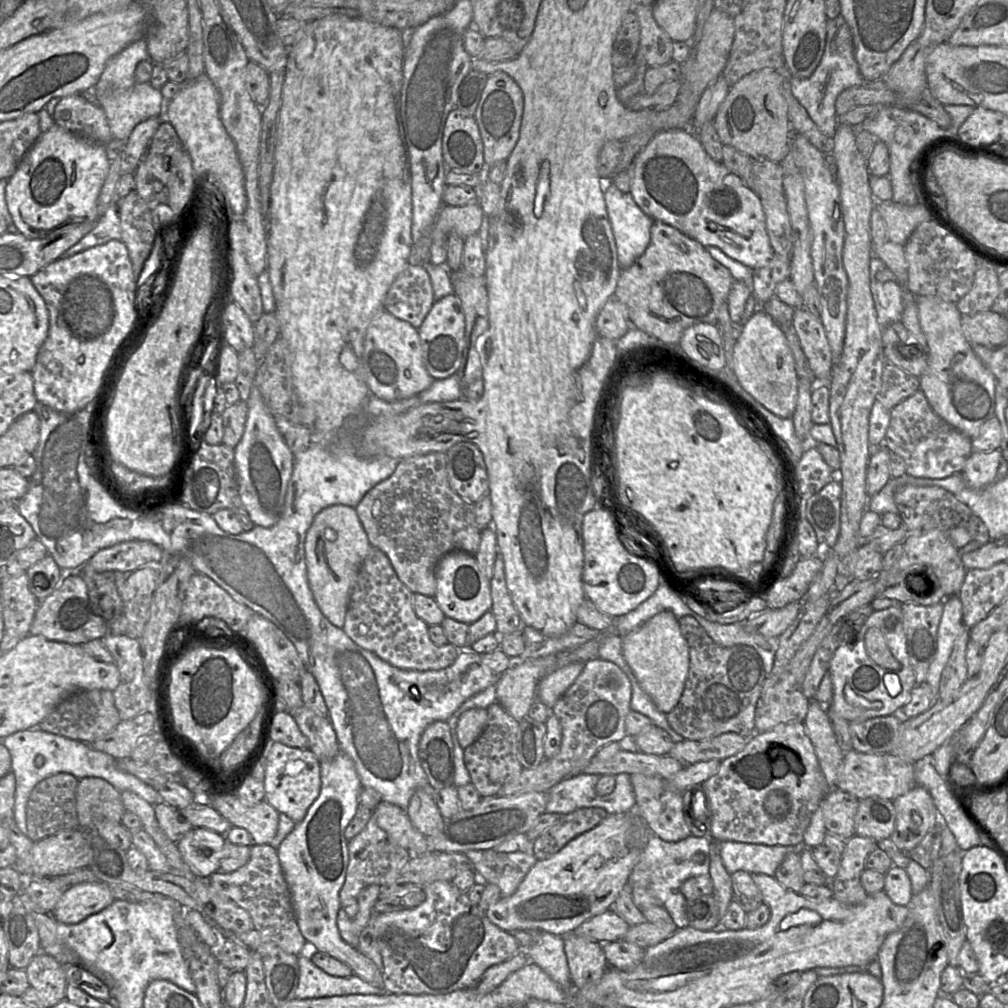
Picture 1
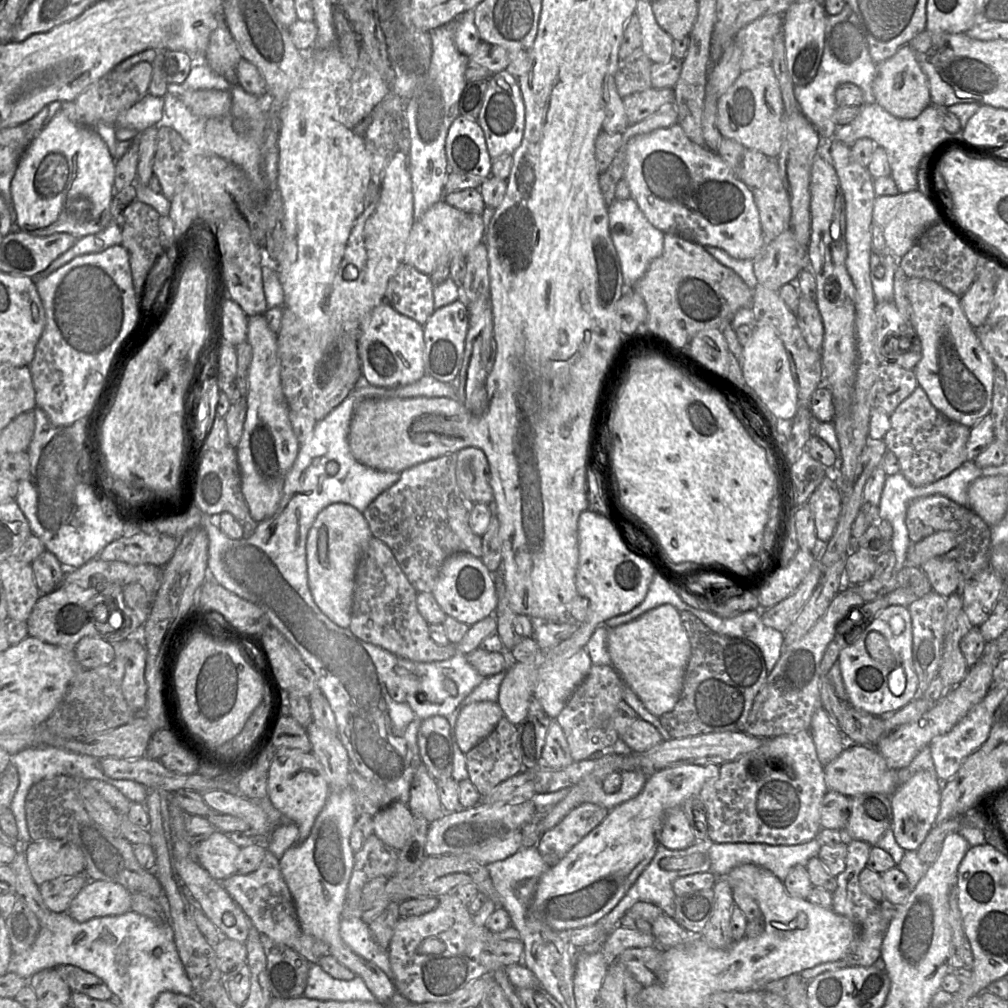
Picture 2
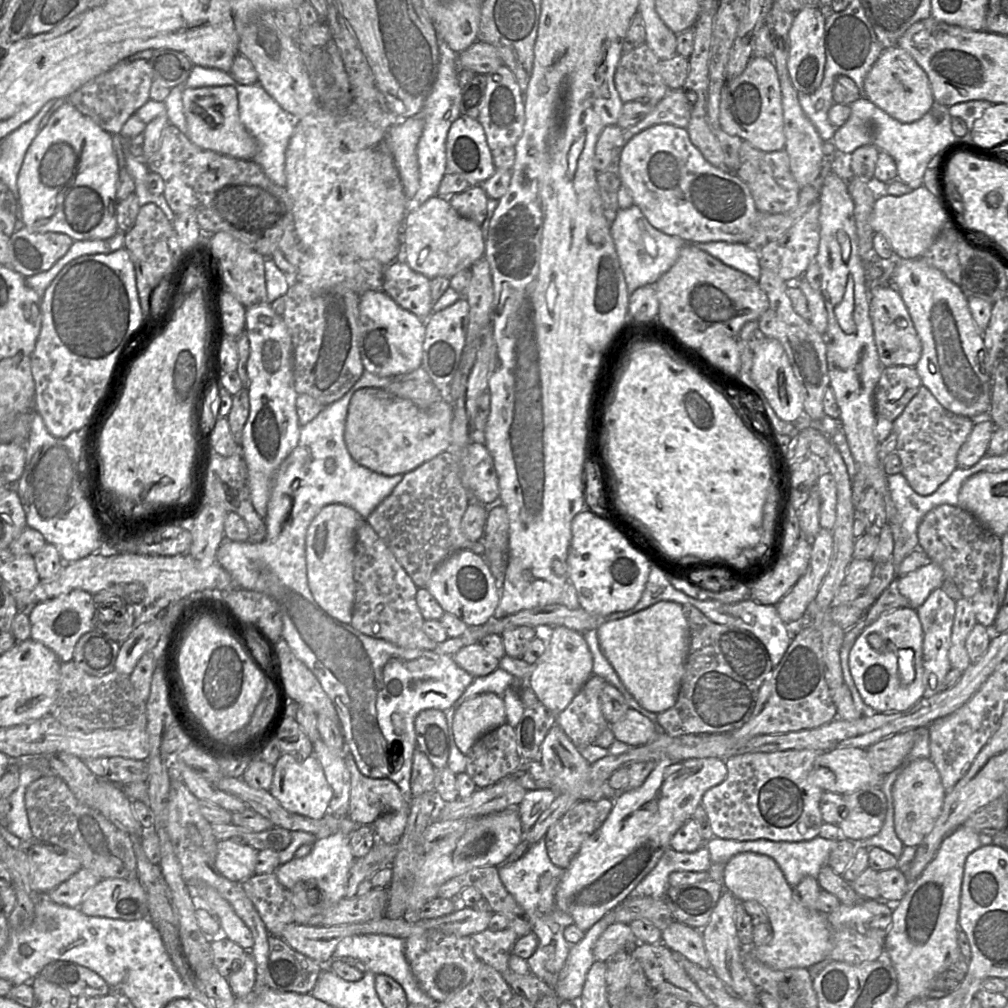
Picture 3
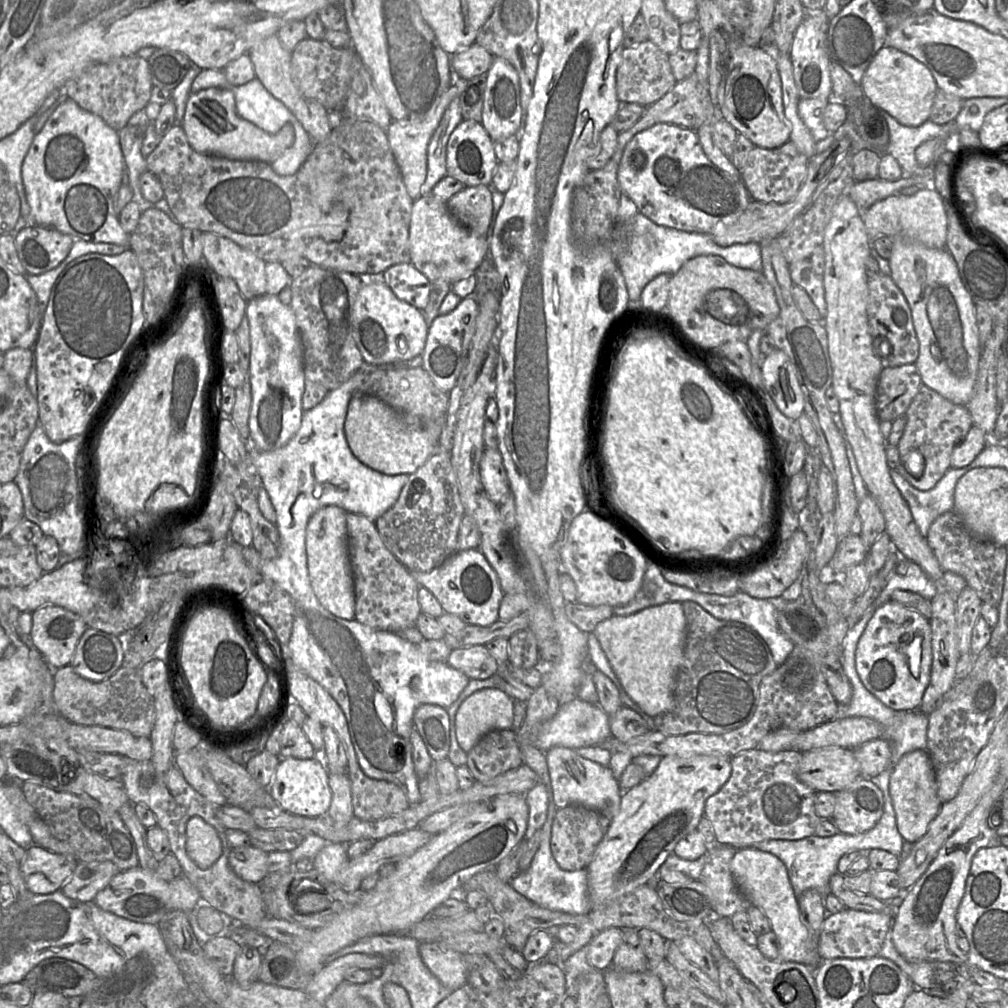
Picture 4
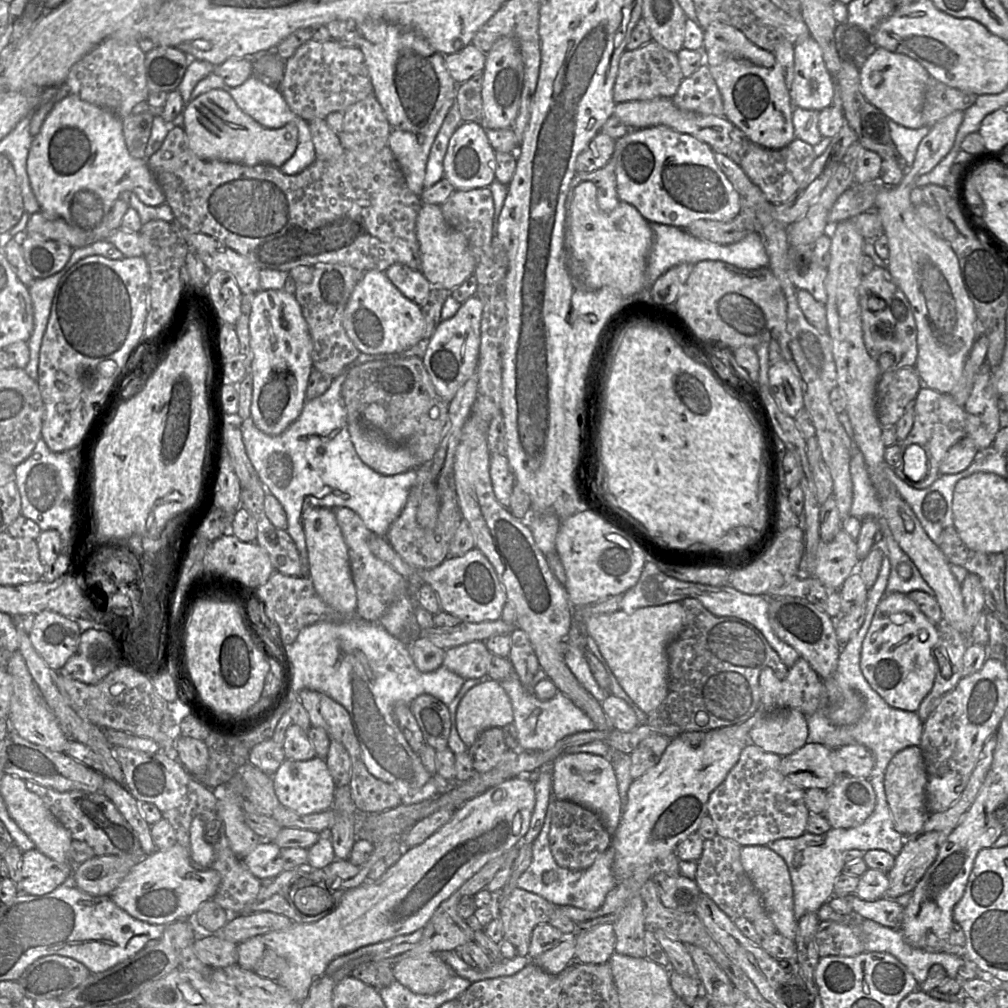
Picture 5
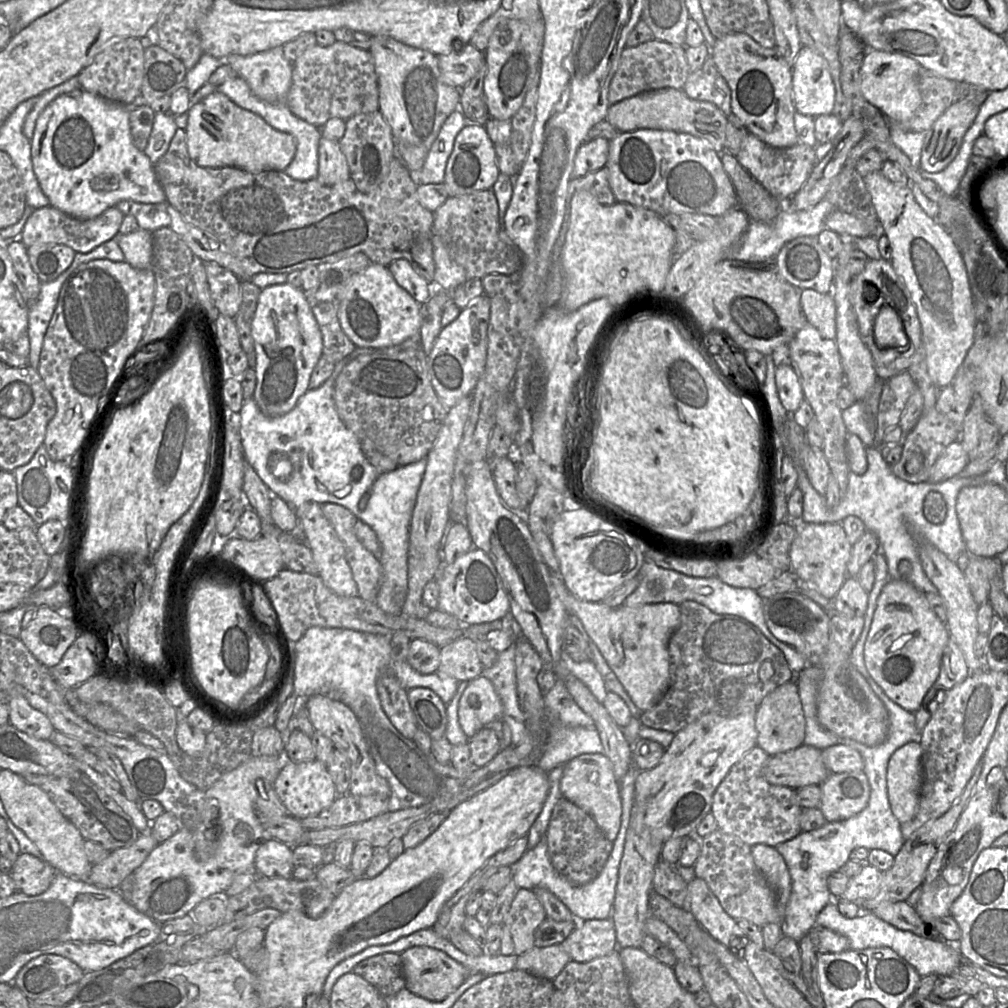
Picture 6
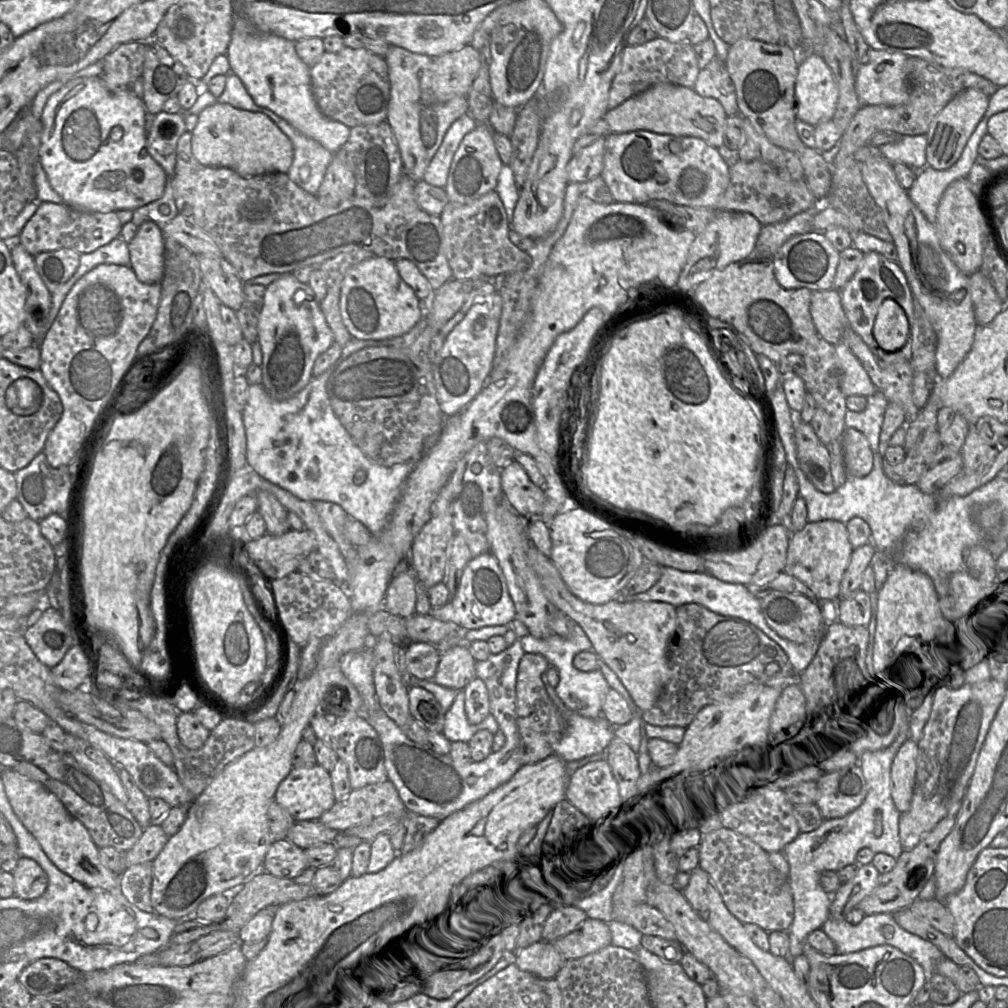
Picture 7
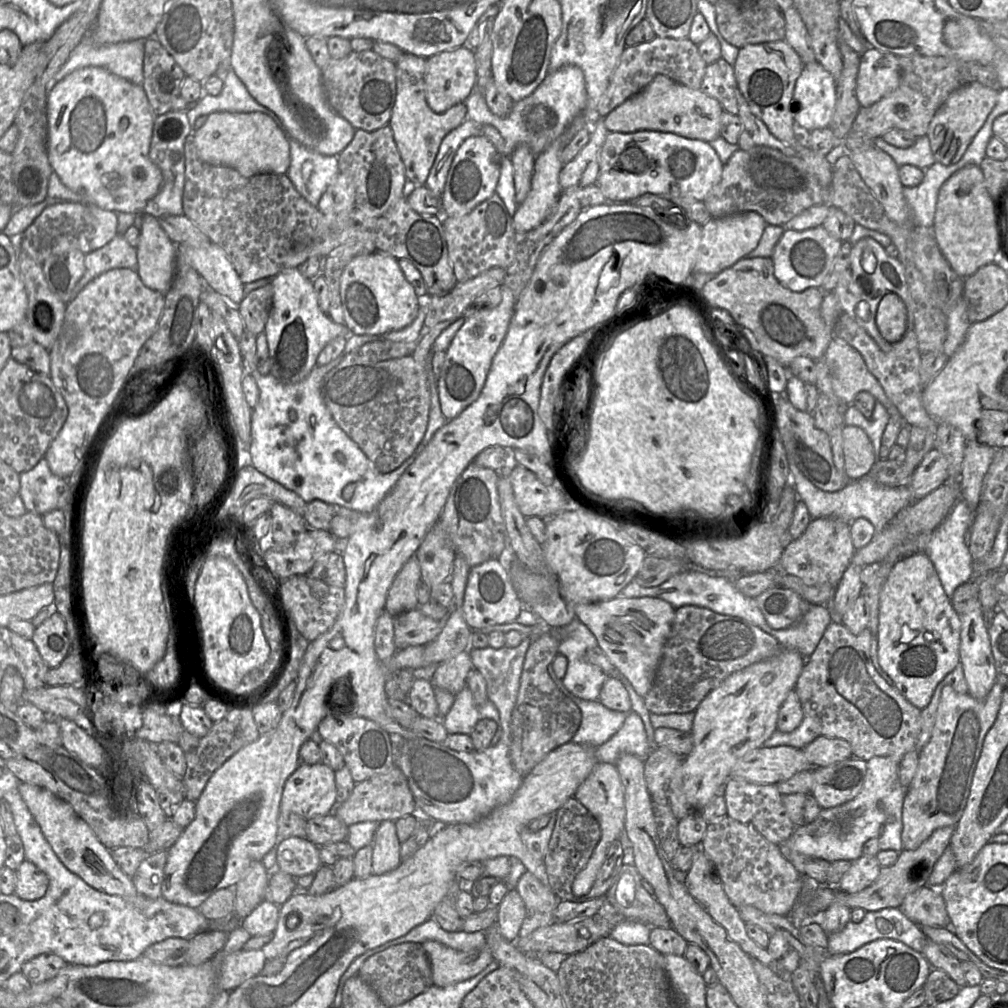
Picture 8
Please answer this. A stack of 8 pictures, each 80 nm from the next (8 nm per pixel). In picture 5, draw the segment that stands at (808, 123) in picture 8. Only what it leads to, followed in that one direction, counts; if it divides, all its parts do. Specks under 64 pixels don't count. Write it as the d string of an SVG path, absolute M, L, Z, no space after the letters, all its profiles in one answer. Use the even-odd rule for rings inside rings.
M811 36L795 44L794 79L790 88L790 97L793 106L820 112L832 105L834 93L834 78L826 67L819 44Z

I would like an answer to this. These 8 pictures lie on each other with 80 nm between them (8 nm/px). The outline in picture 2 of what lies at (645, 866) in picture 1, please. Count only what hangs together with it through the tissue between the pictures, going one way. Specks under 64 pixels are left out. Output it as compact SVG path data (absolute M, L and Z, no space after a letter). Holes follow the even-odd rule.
M696 840L691 846L680 849L680 850L670 850L663 846L662 844L657 845L656 853L651 860L651 862L648 864L648 866L644 869L644 871L641 873L641 875L638 877L638 879L635 881L635 883L631 886L631 888L628 890L628 892L625 894L625 896L622 898L622 900L618 903L618 905L606 916L604 916L602 919L600 919L596 924L599 924L602 928L602 931L604 933L603 937L591 944L588 944L584 946L582 950L587 953L594 953L597 951L601 951L602 944L604 942L604 939L609 935L609 933L620 924L620 919L627 913L627 911L637 902L644 901L644 902L650 902L653 903L659 907L662 908L664 914L674 918L675 917L675 898L676 894L673 889L673 883L674 881L679 877L684 877L696 873L705 873L711 871L711 860L709 855L709 849L708 849L708 843L710 841L703 841L703 840ZM694 853L700 853L704 857L704 862L700 866L695 866L691 868L681 869L681 870L671 870L667 871L661 868L660 862L662 859L667 857L686 857Z

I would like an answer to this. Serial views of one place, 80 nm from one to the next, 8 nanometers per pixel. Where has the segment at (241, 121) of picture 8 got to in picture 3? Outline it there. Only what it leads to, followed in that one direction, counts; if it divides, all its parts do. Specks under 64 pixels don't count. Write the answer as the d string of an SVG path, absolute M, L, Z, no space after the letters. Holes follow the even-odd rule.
M234 87L185 88L182 103L187 122L186 136L194 145L239 160L252 160L255 157L257 142L240 121L238 96Z

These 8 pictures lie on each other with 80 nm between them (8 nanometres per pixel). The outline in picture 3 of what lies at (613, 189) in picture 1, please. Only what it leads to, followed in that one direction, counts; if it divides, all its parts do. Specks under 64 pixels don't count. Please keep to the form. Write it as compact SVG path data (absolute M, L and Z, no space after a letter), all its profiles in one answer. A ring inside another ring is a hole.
M635 204L618 210L615 220L610 225L610 233L629 294L645 285L654 284L674 265L680 250L687 244L683 239L653 227Z

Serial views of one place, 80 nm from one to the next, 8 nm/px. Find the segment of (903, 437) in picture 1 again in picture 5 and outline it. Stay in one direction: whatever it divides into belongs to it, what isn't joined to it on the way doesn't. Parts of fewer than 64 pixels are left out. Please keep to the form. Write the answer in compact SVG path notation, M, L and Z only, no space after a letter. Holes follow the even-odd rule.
M922 385L914 400L914 421L907 437L900 442L900 460L894 468L895 474L908 485L916 489L925 489L931 486L940 476L939 467L948 450L966 435L966 415L964 407L959 406L949 394L942 394ZM916 444L926 453L927 472L918 480L912 480L904 473L904 454L906 449Z

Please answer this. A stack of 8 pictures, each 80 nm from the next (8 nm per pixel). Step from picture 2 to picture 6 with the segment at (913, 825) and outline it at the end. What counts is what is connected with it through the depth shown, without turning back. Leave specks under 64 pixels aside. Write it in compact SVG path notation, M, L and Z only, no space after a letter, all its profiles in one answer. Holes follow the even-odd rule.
M918 740L896 750L887 769L887 790L891 810L903 824L911 821L918 810L922 784L922 749Z

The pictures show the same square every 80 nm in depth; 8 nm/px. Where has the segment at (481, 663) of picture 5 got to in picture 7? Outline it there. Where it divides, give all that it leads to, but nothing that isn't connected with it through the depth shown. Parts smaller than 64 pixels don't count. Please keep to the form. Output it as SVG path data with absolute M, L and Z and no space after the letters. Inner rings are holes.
M469 645L454 646L441 653L433 680L441 686L463 689L476 677L475 664Z

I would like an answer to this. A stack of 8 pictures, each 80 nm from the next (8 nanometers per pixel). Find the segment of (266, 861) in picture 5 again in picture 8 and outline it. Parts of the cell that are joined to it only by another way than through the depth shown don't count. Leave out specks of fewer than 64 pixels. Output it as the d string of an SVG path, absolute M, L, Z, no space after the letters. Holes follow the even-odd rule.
M290 837L276 845L276 869L298 878L315 874L322 866L319 847L307 838Z

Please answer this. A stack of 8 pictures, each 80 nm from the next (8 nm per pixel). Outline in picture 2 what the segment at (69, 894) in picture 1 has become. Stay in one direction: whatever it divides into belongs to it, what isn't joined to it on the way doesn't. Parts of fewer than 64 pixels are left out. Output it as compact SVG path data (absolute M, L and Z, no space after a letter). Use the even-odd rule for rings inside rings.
M89 880L72 900L67 913L78 922L131 911L131 893L122 885Z

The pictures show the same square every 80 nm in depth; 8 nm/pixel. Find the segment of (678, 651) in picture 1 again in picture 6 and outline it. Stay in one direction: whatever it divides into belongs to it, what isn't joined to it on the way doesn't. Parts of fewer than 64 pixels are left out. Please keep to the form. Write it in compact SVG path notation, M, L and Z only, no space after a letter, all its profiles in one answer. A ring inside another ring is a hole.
M551 572L551 582L568 614L579 618L587 635L595 643L636 707L643 712L653 707L669 684L669 653L667 646L669 638L680 623L679 605L665 602L645 604L633 608L624 605L613 608L603 603L586 602L576 598L567 589L559 574Z

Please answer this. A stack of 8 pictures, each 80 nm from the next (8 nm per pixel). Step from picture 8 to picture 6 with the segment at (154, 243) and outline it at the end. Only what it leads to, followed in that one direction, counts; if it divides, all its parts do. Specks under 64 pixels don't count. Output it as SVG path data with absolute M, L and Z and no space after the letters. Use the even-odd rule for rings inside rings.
M138 229L129 234L120 234L116 238L124 253L125 260L137 269L151 268L153 258L152 232Z

